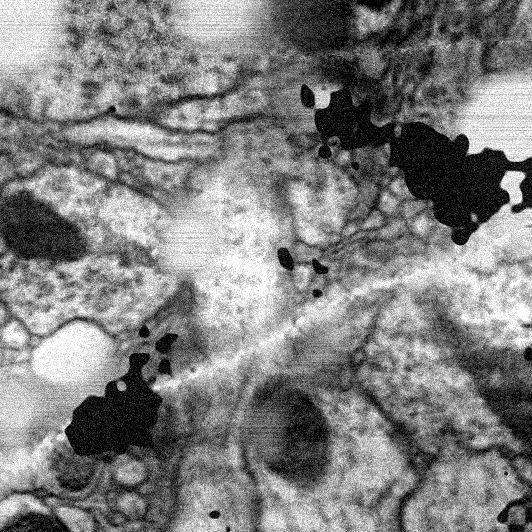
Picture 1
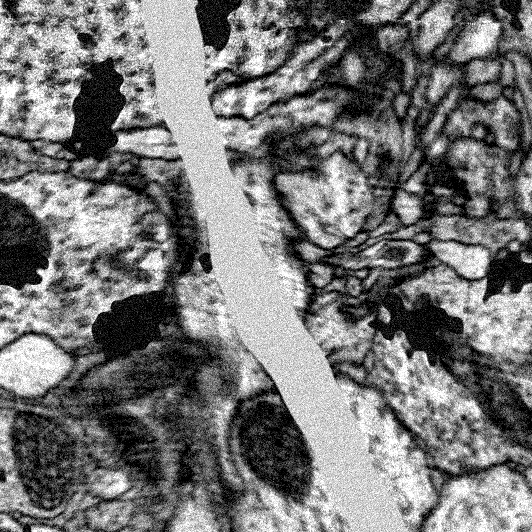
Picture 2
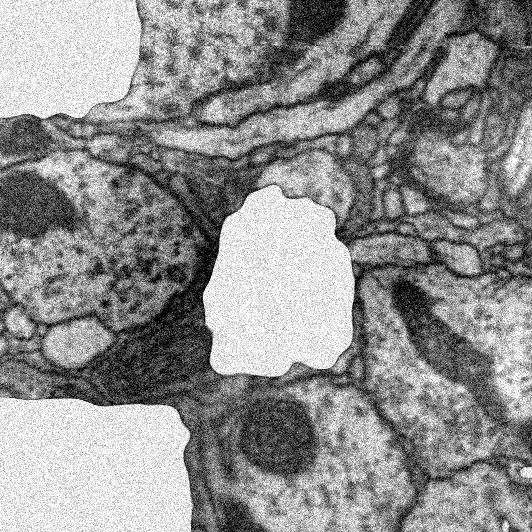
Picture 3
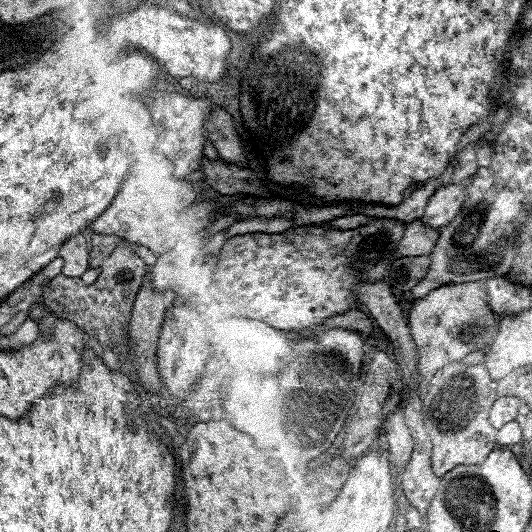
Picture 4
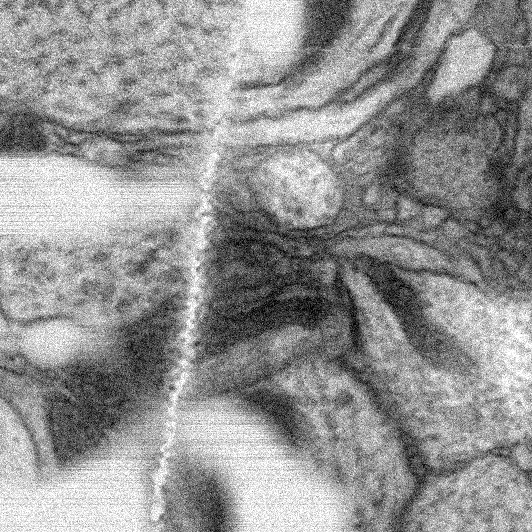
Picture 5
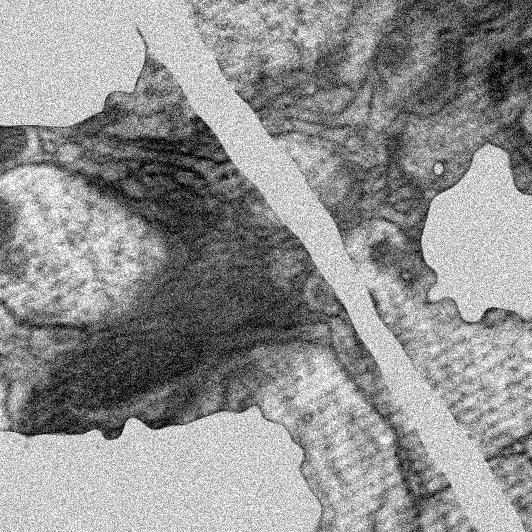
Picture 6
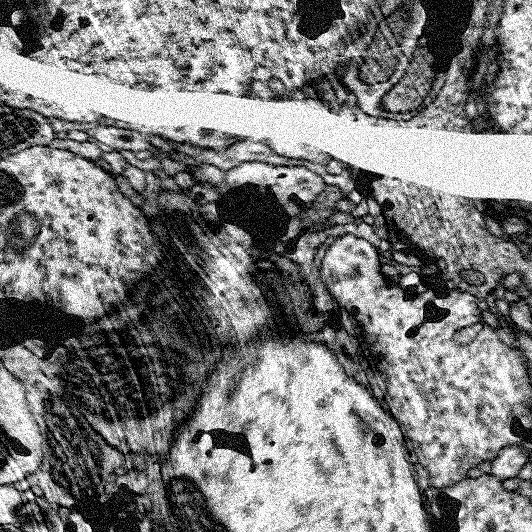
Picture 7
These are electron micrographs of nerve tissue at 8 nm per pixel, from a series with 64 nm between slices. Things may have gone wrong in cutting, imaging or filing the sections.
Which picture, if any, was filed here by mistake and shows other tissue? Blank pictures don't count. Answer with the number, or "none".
4

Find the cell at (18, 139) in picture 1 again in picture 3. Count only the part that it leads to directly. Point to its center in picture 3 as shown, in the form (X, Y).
(8, 136)

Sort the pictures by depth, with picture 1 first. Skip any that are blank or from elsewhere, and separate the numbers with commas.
1, 2, 3, 5, 6, 7

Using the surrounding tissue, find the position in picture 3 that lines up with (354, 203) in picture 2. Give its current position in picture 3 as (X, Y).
(338, 191)

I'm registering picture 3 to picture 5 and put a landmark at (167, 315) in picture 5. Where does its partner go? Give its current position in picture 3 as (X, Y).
(170, 311)

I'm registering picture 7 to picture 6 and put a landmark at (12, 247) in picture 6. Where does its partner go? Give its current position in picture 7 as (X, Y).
(25, 214)

